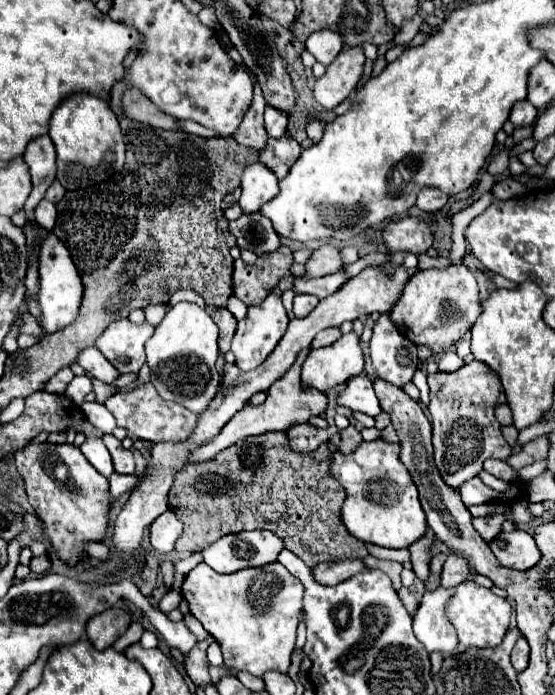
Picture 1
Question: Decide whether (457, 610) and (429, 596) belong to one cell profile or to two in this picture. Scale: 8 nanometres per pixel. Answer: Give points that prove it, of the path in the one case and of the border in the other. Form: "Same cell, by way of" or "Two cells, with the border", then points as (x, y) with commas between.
Two cells, with the border (455, 588), (455, 593), (447, 606), (446, 613), (452, 625), (456, 628), (460, 647)

